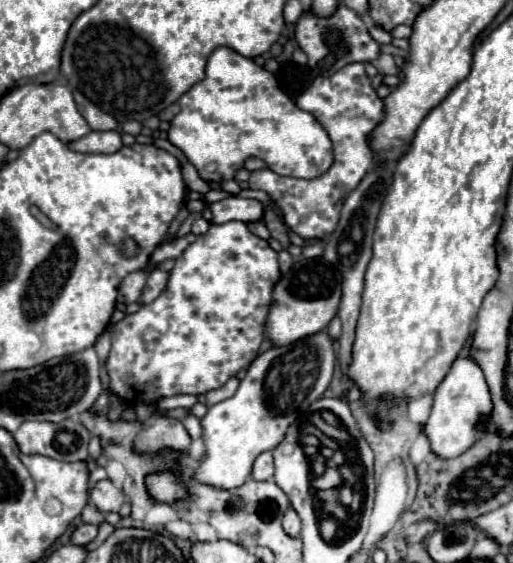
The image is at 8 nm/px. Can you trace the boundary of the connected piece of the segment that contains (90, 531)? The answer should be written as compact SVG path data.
M82 523L82 525L78 525L76 529L74 529L74 533L72 533L72 543L74 545L80 545L80 547L84 547L84 545L88 545L94 537L96 537L96 533L98 533L98 527L96 525L88 525L88 523Z

